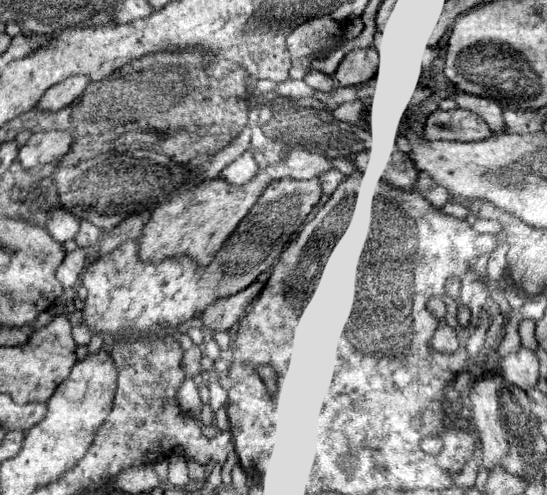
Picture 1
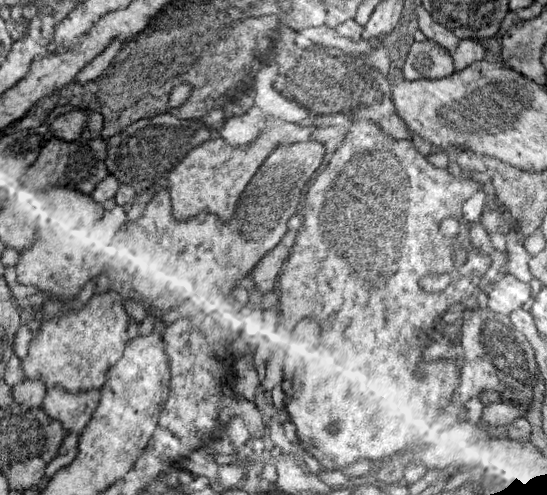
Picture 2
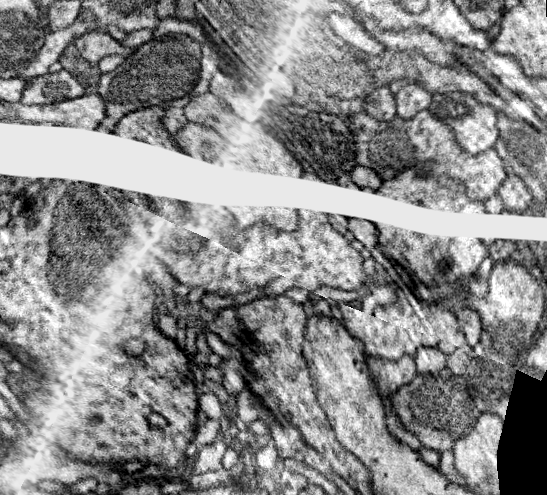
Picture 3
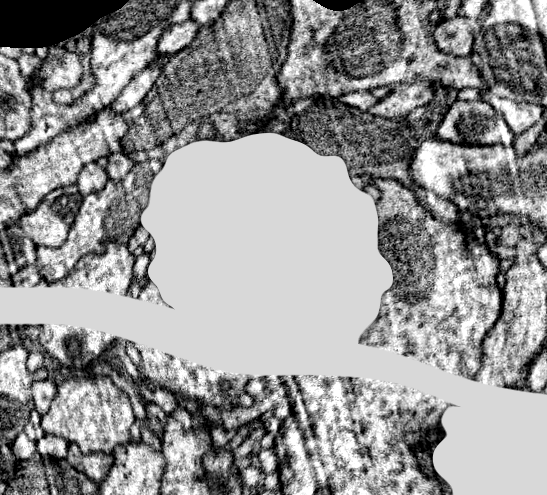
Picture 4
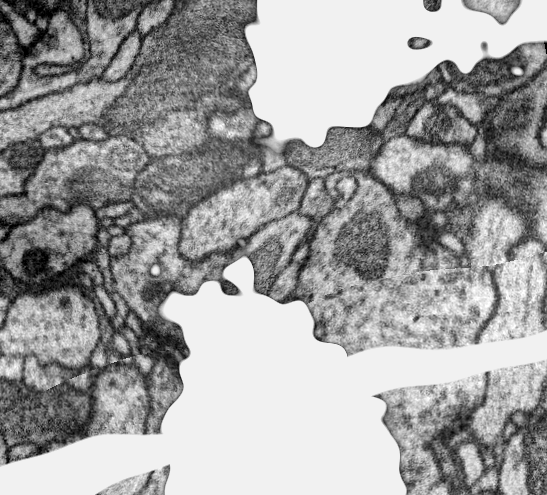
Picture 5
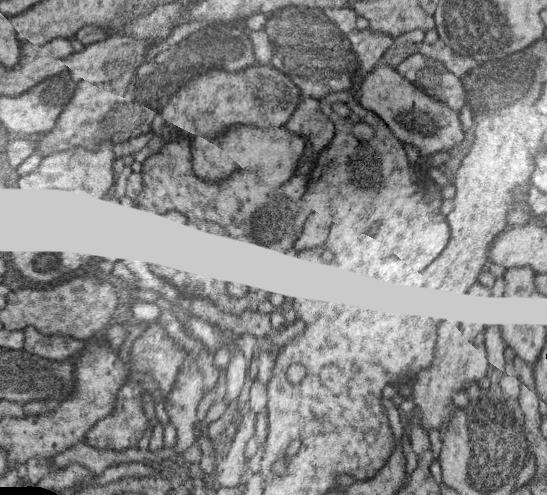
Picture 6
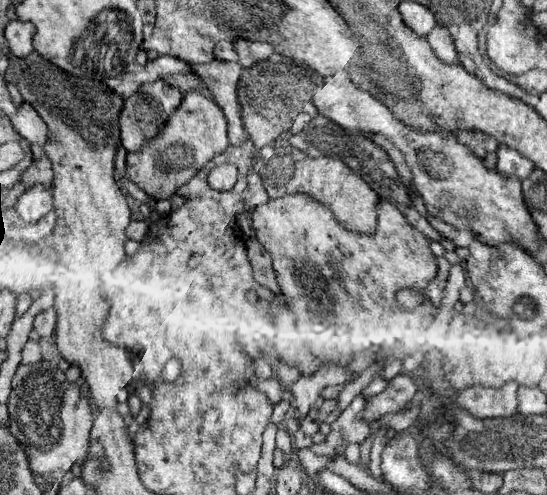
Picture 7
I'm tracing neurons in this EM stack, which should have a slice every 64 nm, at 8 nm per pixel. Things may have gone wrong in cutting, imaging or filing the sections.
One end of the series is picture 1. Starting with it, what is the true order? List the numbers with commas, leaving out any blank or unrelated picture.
1, 2, 3, 4, 5, 6, 7

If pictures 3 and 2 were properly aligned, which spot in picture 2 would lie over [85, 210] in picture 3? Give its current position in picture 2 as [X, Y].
[371, 184]

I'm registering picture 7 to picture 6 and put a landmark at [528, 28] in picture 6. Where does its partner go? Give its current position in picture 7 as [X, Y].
[47, 46]

